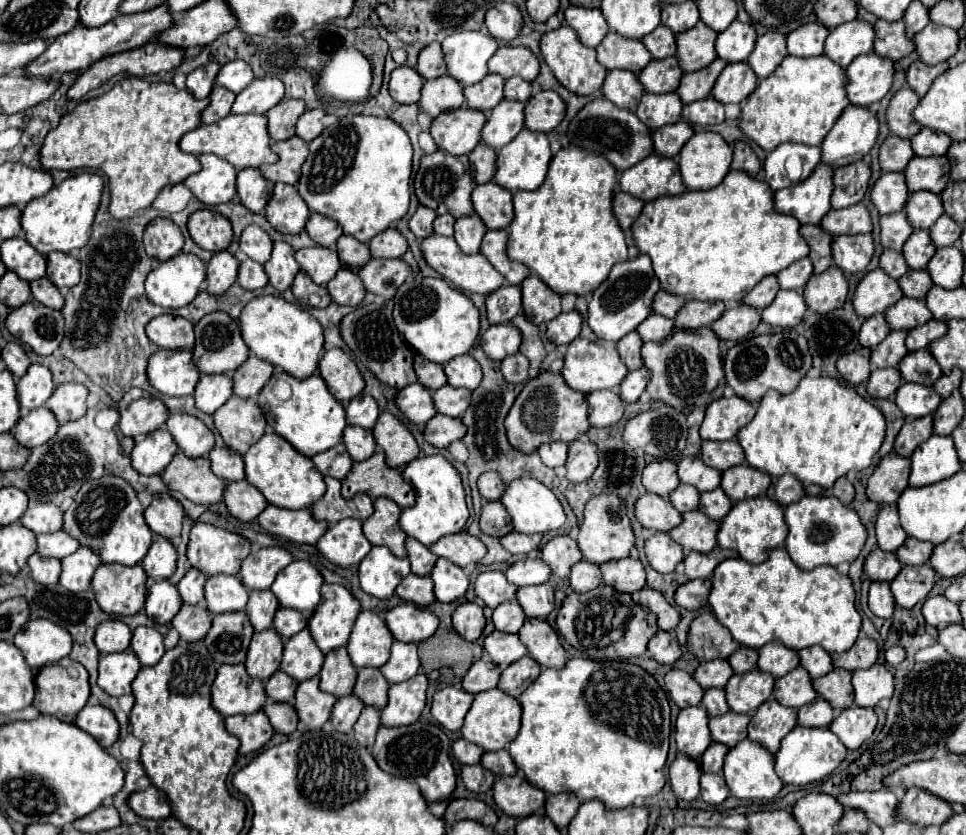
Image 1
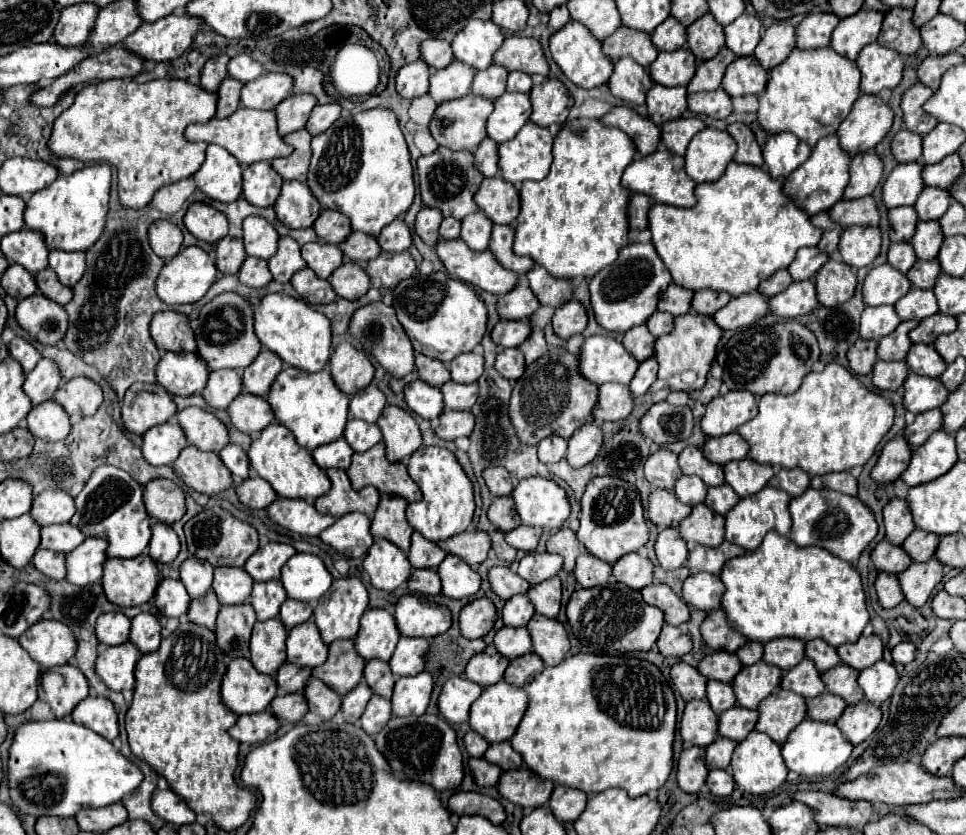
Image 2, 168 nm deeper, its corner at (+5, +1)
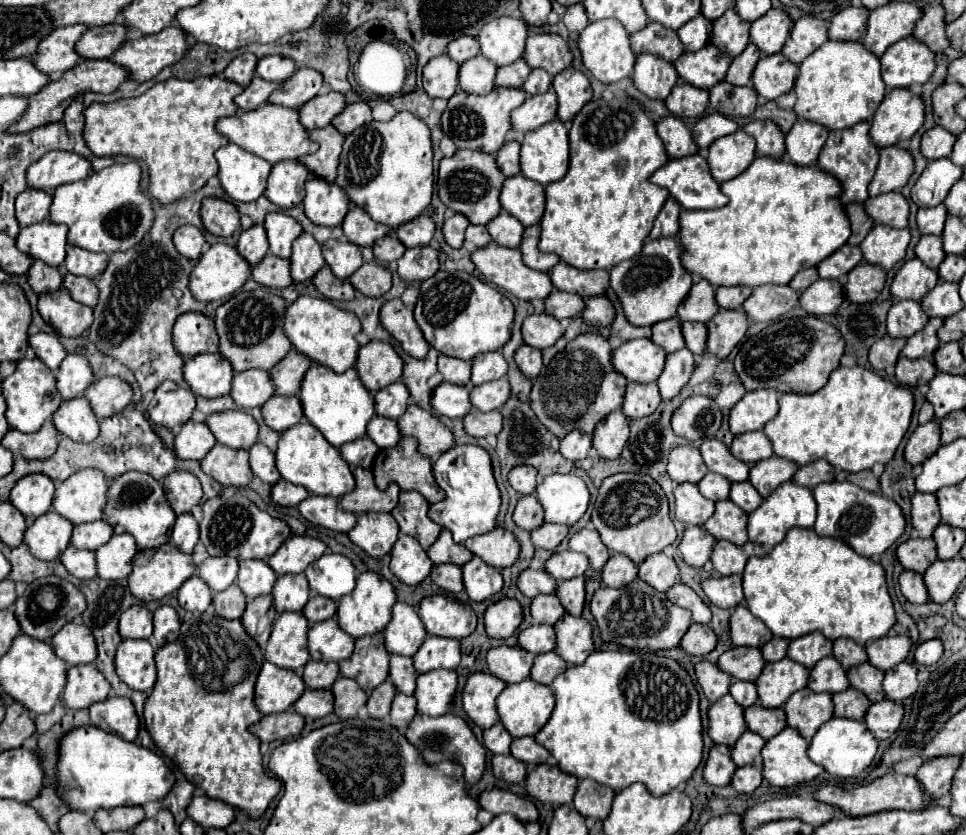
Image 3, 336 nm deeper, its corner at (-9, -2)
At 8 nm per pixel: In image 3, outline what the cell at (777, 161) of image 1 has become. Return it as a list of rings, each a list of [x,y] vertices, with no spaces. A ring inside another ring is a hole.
[[[796,120],[792,130],[786,134],[786,150],[790,160],[800,166],[814,164],[824,142],[828,138],[828,130],[820,128],[820,124],[808,124],[808,120]]]

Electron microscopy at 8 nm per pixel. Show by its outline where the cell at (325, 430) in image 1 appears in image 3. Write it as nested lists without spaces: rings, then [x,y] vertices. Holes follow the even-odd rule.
[[[312,366],[304,376],[300,400],[304,406],[304,416],[336,448],[346,442],[366,436],[366,426],[368,426],[370,418],[374,416],[372,394],[364,388],[362,380],[358,378],[356,368],[350,368],[344,374],[336,374],[324,366]]]

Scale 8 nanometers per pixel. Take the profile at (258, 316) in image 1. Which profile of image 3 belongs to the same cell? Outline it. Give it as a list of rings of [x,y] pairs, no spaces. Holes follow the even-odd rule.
[[[300,296],[294,304],[288,306],[284,332],[290,338],[292,346],[306,354],[312,362],[332,368],[334,372],[346,372],[356,364],[358,358],[358,342],[356,334],[362,330],[360,320],[354,312],[342,310],[334,306],[330,300],[316,298],[316,296]]]

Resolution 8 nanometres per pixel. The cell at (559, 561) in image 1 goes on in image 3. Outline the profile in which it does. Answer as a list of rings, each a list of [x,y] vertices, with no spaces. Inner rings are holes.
[[[582,528],[580,532],[576,532],[570,538],[570,550],[574,552],[584,552],[590,558],[590,566],[594,570],[602,570],[602,566],[606,564],[606,560],[610,558],[608,548],[602,544],[600,534],[596,530],[586,530]]]

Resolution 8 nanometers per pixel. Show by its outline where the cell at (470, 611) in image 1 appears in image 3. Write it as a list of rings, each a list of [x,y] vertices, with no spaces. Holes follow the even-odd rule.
[[[502,598],[486,608],[486,632],[492,638],[508,638],[522,624],[522,606],[514,598]]]

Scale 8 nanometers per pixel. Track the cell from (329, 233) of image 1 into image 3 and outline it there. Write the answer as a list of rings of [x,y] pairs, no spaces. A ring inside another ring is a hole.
[[[354,204],[342,222],[342,230],[344,236],[358,246],[374,246],[376,240],[390,232],[388,226],[374,222],[362,208],[356,208]]]

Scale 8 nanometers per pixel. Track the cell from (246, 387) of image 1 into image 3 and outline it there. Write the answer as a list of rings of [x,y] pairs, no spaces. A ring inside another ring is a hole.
[[[290,350],[286,354],[286,358],[282,358],[272,370],[270,370],[270,376],[272,376],[272,382],[276,386],[276,394],[282,394],[282,396],[292,396],[292,394],[298,394],[300,392],[300,384],[302,384],[302,378],[304,378],[304,372],[310,368],[310,360],[296,352],[296,350]]]

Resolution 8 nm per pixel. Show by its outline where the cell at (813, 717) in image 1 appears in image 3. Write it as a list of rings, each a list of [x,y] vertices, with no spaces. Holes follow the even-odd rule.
[[[848,688],[844,692],[834,694],[834,716],[862,720],[868,706],[870,706],[870,700],[864,696],[864,692],[856,688]]]

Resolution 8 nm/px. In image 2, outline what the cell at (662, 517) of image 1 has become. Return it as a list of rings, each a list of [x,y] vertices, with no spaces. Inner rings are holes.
[[[654,489],[648,497],[648,519],[658,527],[678,527],[684,517],[690,515],[692,507],[682,505],[674,493],[666,489]]]

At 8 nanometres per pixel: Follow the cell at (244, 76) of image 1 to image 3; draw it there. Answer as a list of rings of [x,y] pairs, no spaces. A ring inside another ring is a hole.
[[[266,56],[266,58],[260,58],[256,74],[270,82],[284,82],[294,74],[294,70],[296,70],[296,64],[292,58]]]

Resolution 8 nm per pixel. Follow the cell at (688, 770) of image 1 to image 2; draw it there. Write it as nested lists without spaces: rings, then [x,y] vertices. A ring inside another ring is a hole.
[[[686,747],[680,753],[676,781],[684,793],[698,793],[704,785],[708,769],[704,765],[704,749],[702,747]]]

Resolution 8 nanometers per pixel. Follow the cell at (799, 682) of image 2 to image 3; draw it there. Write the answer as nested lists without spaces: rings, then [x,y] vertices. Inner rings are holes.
[[[832,656],[820,660],[820,664],[816,664],[816,668],[810,670],[810,682],[808,688],[812,688],[814,692],[842,692],[848,690],[848,676],[846,670],[840,668],[840,662]]]

